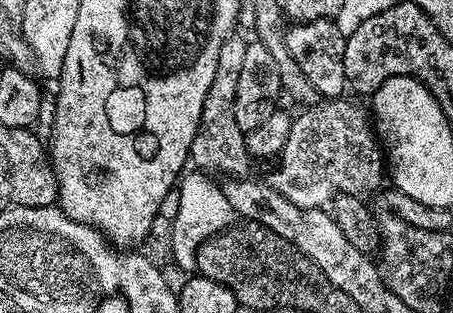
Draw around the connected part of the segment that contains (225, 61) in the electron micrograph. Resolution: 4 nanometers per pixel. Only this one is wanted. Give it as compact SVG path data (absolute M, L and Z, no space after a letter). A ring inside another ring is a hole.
M230 36L219 52L219 68L215 68L215 80L211 80L211 88L207 88L207 100L203 100L203 116L199 116L199 128L195 132L195 140L189 153L192 165L198 171L210 176L241 176L251 163L249 149L245 147L246 131L235 124L235 92L239 88L239 71L243 68L243 60L247 56L246 39Z

